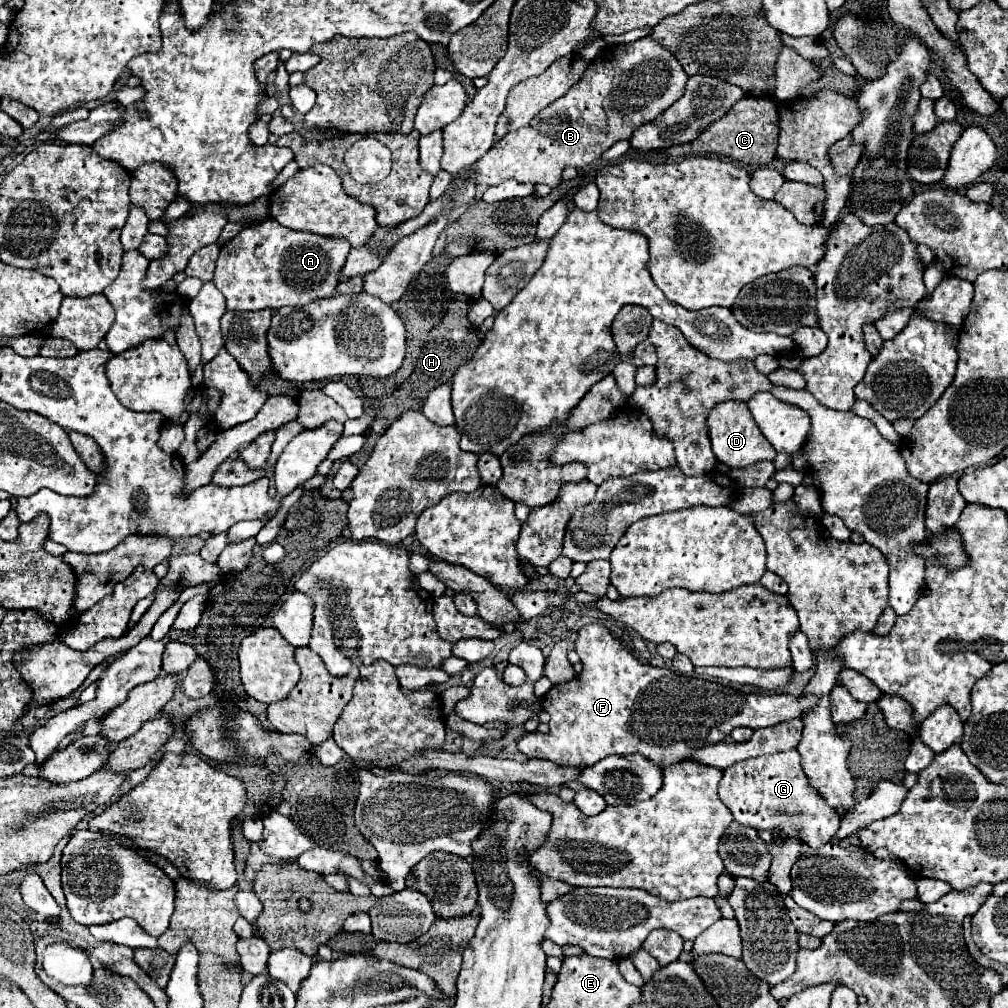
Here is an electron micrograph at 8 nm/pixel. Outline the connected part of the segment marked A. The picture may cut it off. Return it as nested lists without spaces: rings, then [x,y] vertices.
[[[269,217],[265,221],[259,221],[259,223],[253,223],[253,225],[247,225],[243,227],[243,231],[239,231],[231,241],[223,243],[221,245],[221,253],[219,253],[219,259],[217,259],[217,267],[215,267],[215,275],[213,275],[213,283],[215,287],[223,293],[225,301],[227,301],[227,309],[229,311],[257,311],[257,309],[281,309],[285,305],[293,305],[293,307],[303,307],[303,305],[309,305],[317,299],[327,299],[331,295],[337,293],[337,283],[341,281],[341,269],[345,265],[345,259],[349,255],[349,249],[351,245],[345,241],[345,239],[331,239],[331,237],[323,237],[323,235],[315,235],[315,233],[309,233],[309,231],[293,231],[293,229],[287,229],[283,225],[277,223],[277,219]]]

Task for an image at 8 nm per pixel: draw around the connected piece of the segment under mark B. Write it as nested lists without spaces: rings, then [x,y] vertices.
[[[651,37],[627,45],[609,45],[591,61],[579,83],[537,113],[529,125],[509,131],[479,159],[475,181],[499,185],[515,179],[529,185],[545,183],[557,187],[563,181],[565,167],[581,171],[599,159],[615,141],[629,139],[633,129],[669,109],[685,93],[687,79],[689,75],[679,61]]]

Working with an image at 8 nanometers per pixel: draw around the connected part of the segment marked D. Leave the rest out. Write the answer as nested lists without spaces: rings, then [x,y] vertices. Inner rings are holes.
[[[725,401],[709,413],[709,437],[711,437],[715,457],[721,463],[725,463],[727,467],[739,469],[739,467],[753,465],[757,461],[765,461],[765,459],[771,461],[773,459],[771,443],[765,439],[759,425],[755,423],[751,411],[747,411],[747,405],[741,401]]]

